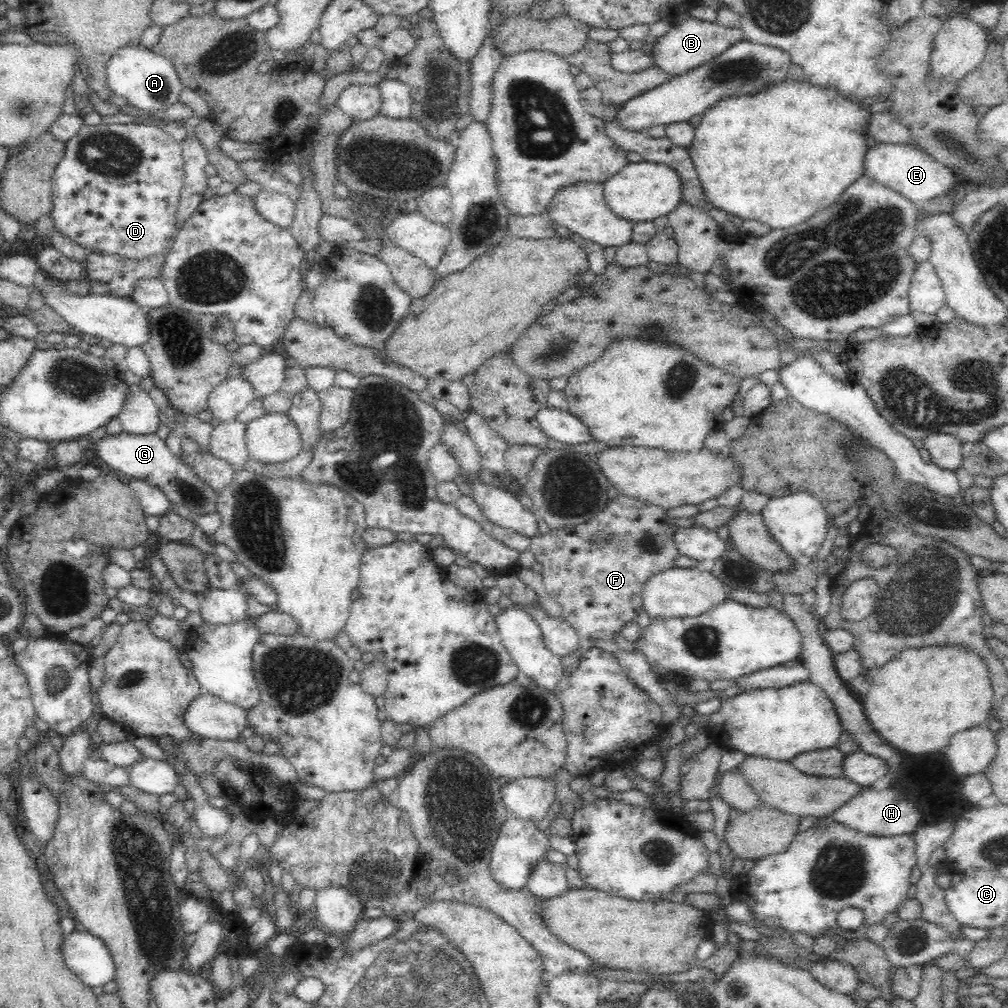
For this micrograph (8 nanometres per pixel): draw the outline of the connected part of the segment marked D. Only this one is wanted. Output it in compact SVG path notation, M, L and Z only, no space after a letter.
M96 124L96 126L83 125L82 129L70 138L64 144L64 156L56 165L55 172L50 182L50 198L52 199L52 217L53 230L70 238L88 252L96 251L96 253L110 253L110 255L118 255L122 259L136 260L155 257L160 253L167 252L172 248L177 232L180 226L177 226L177 208L181 199L181 190L183 187L183 152L181 144L178 143L168 132L159 126L152 124Z

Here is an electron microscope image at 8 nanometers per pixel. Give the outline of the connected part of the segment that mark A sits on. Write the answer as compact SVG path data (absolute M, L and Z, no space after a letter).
M140 44L120 48L108 62L105 77L107 87L114 96L124 98L129 106L148 115L155 115L176 104L180 101L182 88L184 88L172 62Z

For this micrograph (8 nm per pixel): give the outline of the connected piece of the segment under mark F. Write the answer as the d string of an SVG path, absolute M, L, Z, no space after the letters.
M618 494L606 509L600 514L588 519L588 522L562 528L562 530L548 530L548 535L532 537L530 551L542 565L541 576L547 593L553 601L562 607L562 615L566 622L577 632L579 647L575 653L562 657L564 670L572 670L579 663L579 657L594 646L596 640L613 639L620 635L620 630L626 622L632 622L640 610L643 610L642 590L644 583L657 572L674 567L674 559L678 558L673 535L677 530L674 526L667 526L670 518L666 516L666 509L654 504L647 504L642 500L627 498Z

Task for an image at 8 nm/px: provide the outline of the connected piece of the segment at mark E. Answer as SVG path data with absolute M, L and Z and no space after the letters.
M876 142L874 146L866 148L862 164L863 174L899 192L918 206L935 196L948 193L960 181L958 175L919 150L913 143Z

